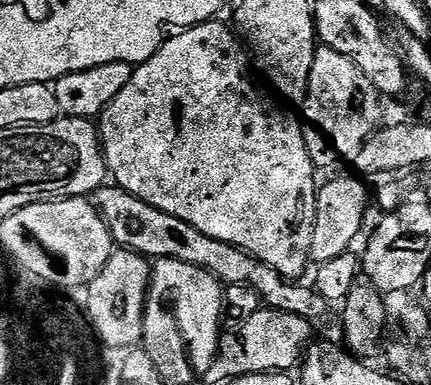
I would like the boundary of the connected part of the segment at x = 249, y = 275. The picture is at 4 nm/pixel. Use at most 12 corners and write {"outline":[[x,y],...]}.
{"outline":[[116,184],[91,201],[114,243],[255,288],[268,309],[314,324],[331,303],[246,250]]}

